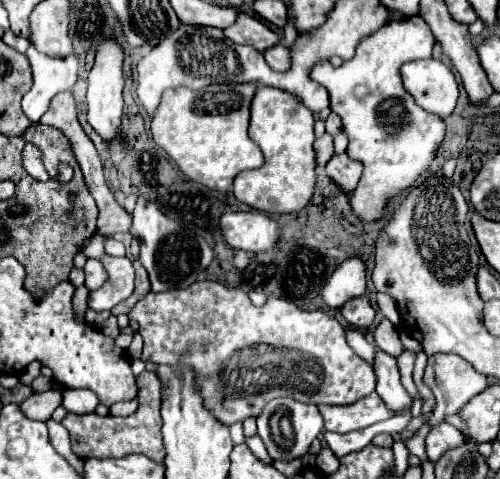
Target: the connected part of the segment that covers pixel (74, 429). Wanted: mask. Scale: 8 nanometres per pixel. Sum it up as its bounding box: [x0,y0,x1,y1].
[62,370,166,462]

